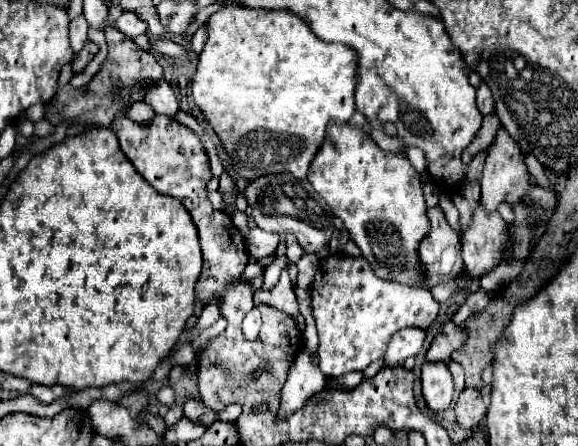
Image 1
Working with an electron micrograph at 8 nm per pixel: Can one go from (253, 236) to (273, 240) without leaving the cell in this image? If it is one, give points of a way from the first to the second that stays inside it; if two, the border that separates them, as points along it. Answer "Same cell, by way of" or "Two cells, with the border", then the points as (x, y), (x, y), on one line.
Same cell, by way of (263, 240)

